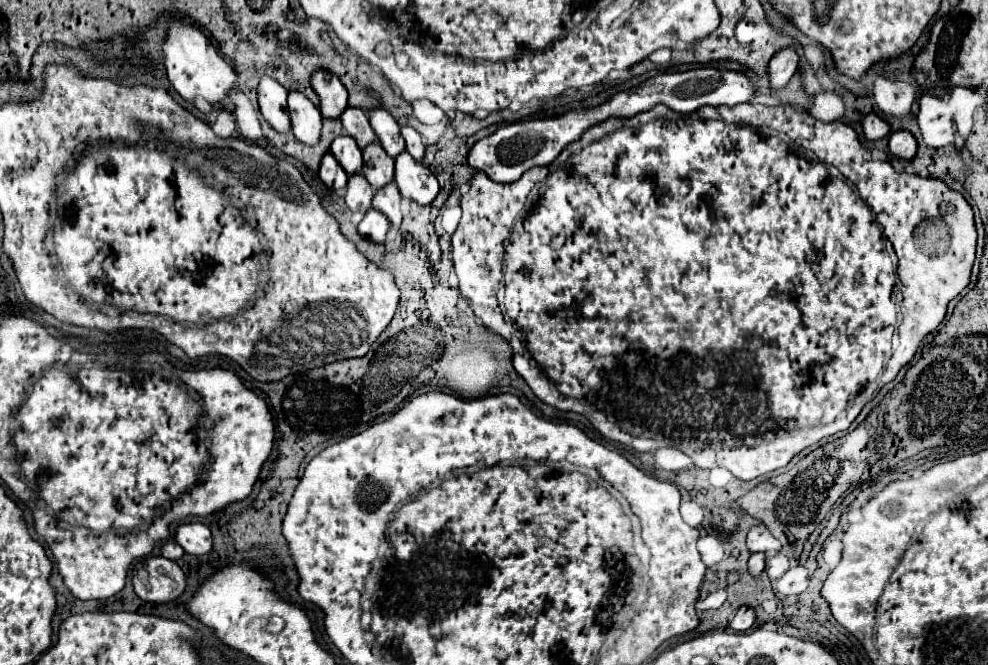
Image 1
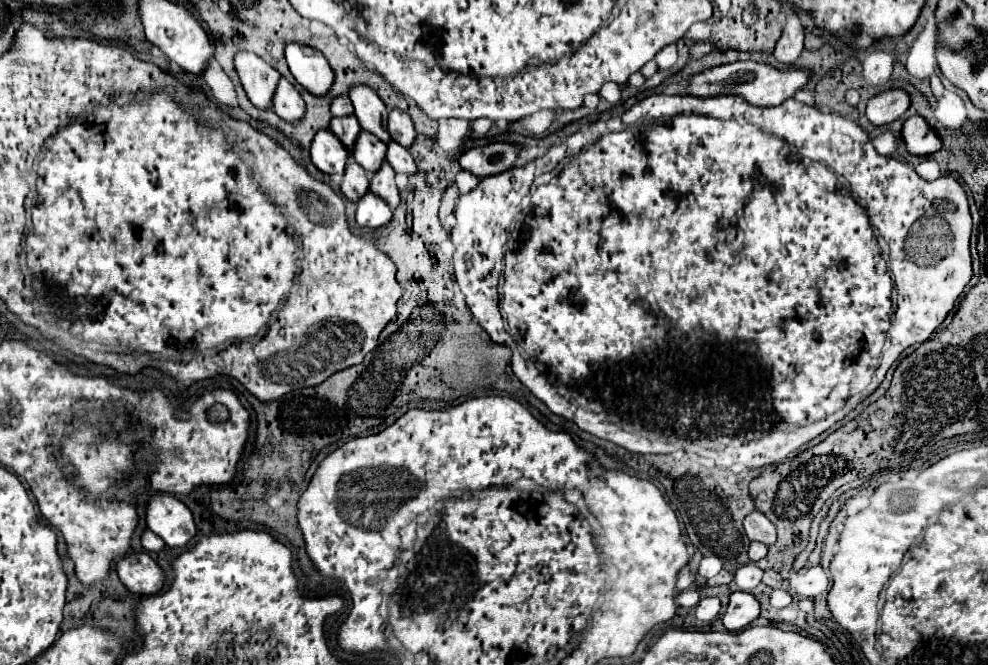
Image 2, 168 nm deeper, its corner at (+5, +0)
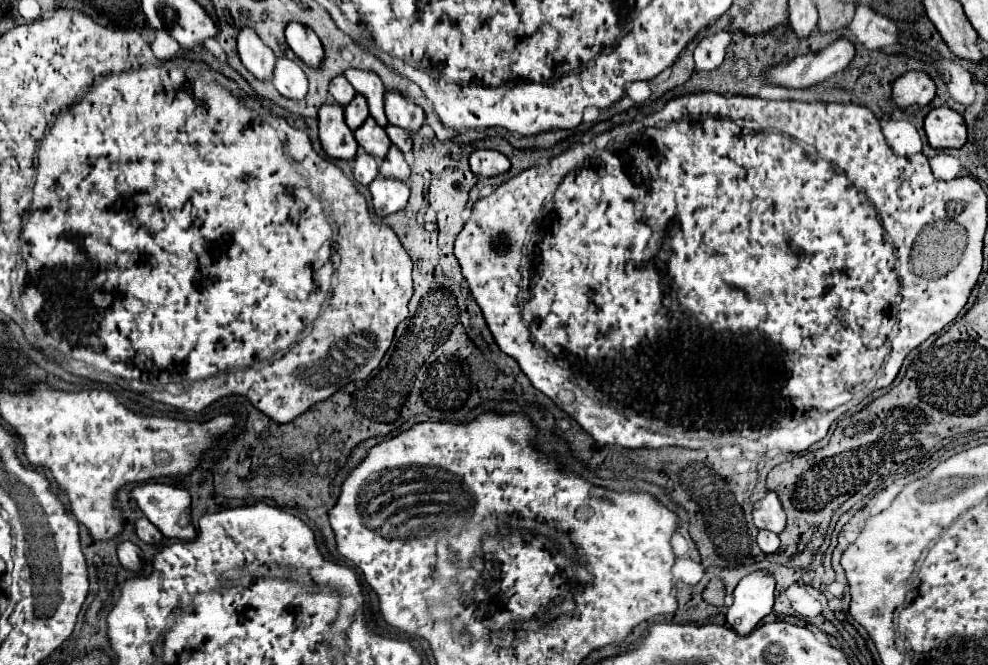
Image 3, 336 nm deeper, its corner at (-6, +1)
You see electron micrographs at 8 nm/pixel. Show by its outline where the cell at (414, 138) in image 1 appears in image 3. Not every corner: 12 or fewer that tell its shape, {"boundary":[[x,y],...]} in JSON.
{"boundary":[[397,91],[385,93],[385,115],[407,133],[425,123],[423,109]]}

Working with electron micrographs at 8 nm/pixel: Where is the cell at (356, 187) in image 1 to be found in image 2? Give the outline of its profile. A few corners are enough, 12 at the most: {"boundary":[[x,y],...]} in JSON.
{"boundary":[[350,158],[346,164],[342,194],[348,200],[368,192],[370,182],[358,162]]}

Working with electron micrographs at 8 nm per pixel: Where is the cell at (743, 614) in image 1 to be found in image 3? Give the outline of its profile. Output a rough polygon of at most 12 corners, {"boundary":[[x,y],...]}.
{"boundary":[[757,571],[739,581],[727,623],[749,635],[771,613],[775,579]]}

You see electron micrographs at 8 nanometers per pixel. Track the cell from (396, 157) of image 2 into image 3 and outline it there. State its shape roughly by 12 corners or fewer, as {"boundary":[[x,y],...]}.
{"boundary":[[387,125],[387,135],[403,153],[413,149],[411,135],[395,125]]}

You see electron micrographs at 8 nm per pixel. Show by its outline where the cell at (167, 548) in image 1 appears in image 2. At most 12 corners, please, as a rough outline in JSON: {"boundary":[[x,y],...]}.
{"boundary":[[144,530],[140,542],[144,550],[158,552],[164,540],[150,530]]}

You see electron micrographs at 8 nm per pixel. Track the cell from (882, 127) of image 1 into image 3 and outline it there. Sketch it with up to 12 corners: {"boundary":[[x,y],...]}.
{"boundary":[[909,71],[893,83],[891,101],[901,111],[925,107],[935,83]]}

